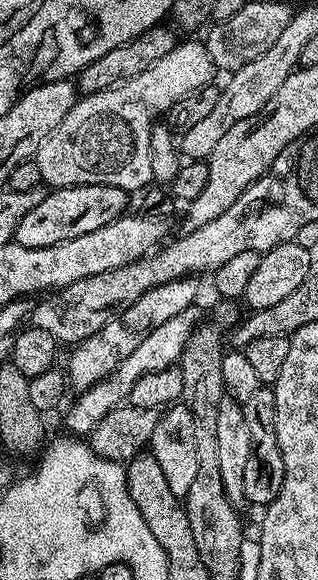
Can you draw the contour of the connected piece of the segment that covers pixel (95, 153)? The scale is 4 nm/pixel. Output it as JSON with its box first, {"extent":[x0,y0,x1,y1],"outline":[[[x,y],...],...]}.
{"extent":[33,41,217,192],"outline":[[[176,41],[173,52],[161,56],[157,64],[145,68],[141,76],[133,76],[127,82],[117,84],[113,88],[105,88],[105,92],[82,95],[75,107],[45,136],[39,145],[39,153],[33,161],[41,172],[43,182],[48,187],[61,186],[116,186],[128,192],[142,191],[153,182],[153,160],[151,159],[151,130],[160,121],[159,114],[166,115],[185,96],[197,92],[197,88],[212,85],[211,78],[217,74],[217,68],[209,56],[206,45],[199,42]]]}

